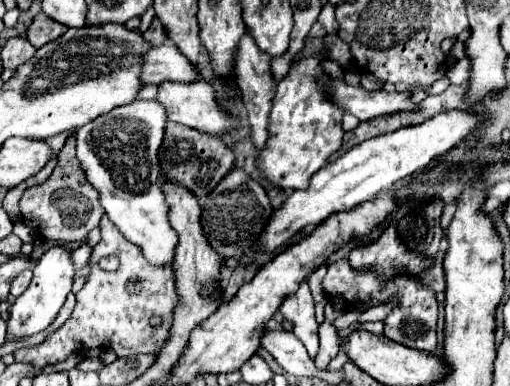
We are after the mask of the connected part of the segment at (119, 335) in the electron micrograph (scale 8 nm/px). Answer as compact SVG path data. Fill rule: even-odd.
M106 215L100 221L100 235L98 245L90 255L88 281L76 295L78 303L70 319L42 345L16 351L16 361L36 363L42 369L84 347L110 347L118 357L128 357L138 353L158 353L158 349L162 349L162 345L168 341L172 315L178 303L173 272L148 265L144 255L140 255L140 249L134 243L128 243L128 239ZM106 255L116 255L120 259L120 267L116 271L104 271L98 267L98 261ZM152 315L160 315L164 319L160 327L150 325Z

